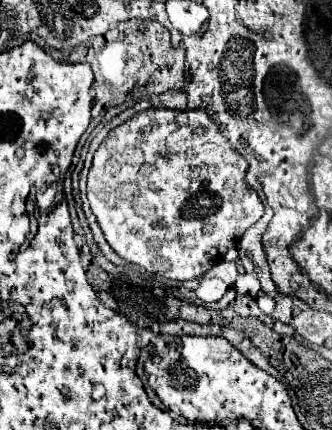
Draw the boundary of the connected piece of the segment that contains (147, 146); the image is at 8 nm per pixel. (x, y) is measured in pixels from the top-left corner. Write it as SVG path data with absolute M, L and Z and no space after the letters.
M146 109L146 111L140 111L134 117L130 117L126 123L122 123L114 131L110 131L110 135L102 141L102 145L94 153L92 169L88 173L88 177L90 177L88 179L88 201L90 201L92 213L96 215L96 221L98 221L100 229L102 229L102 233L104 233L108 245L122 259L126 259L128 263L140 265L140 267L144 267L150 273L160 273L166 279L190 281L190 279L202 277L218 261L222 261L224 251L228 249L228 245L238 243L240 237L244 235L244 231L248 231L248 227L252 227L264 215L264 205L262 205L260 197L246 183L246 171L248 171L248 161L238 151L232 149L232 145L228 143L228 139L218 131L218 125L208 117L208 113L204 109L184 109L184 111Z

